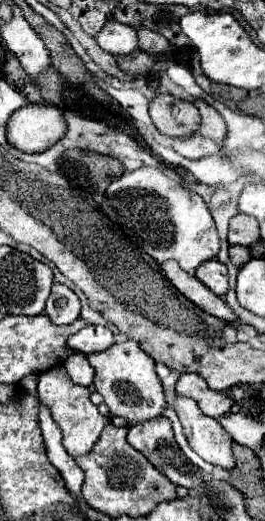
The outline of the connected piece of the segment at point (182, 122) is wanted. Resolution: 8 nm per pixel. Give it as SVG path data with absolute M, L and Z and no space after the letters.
M159 94L149 104L149 114L157 130L171 138L191 138L201 126L201 114L195 104L177 100L169 94Z

